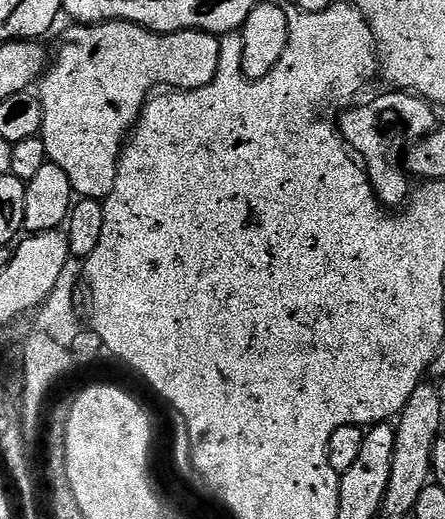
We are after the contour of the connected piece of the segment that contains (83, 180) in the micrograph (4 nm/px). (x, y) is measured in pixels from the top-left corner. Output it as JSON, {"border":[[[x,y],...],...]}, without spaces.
{"border":[[[122,21],[71,25],[71,28],[63,35],[63,44],[60,45],[59,52],[56,55],[54,52],[53,62],[41,76],[41,82],[37,87],[37,94],[41,101],[41,109],[43,110],[43,120],[41,121],[39,135],[45,145],[45,153],[48,160],[56,163],[65,172],[65,177],[69,177],[72,192],[76,196],[102,201],[114,192],[115,180],[119,177],[119,157],[123,154],[125,140],[128,138],[129,132],[134,128],[135,123],[139,120],[139,113],[143,109],[143,104],[147,102],[149,96],[156,90],[154,87],[158,83],[164,83],[167,86],[164,88],[167,89],[192,91],[193,89],[201,89],[205,85],[209,85],[217,73],[219,44],[220,40],[216,36],[209,34],[208,31],[175,31],[171,35],[160,35],[156,32],[148,31],[146,27],[138,27],[135,23],[124,23]]]}

